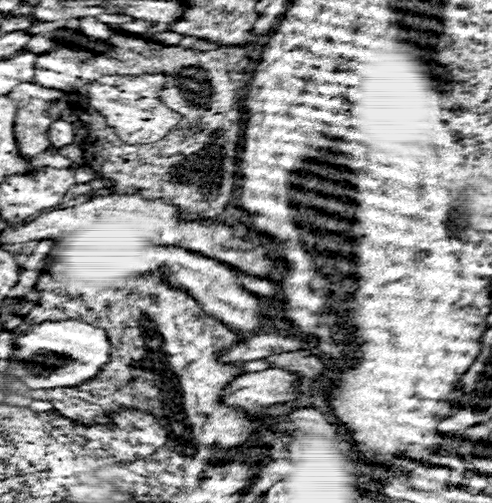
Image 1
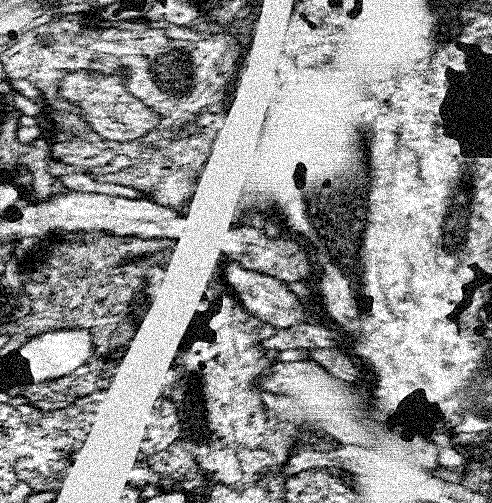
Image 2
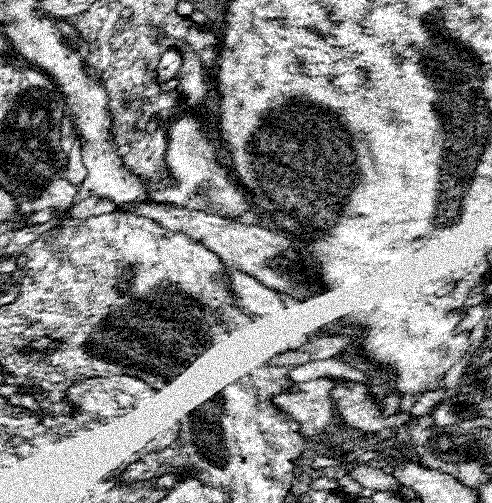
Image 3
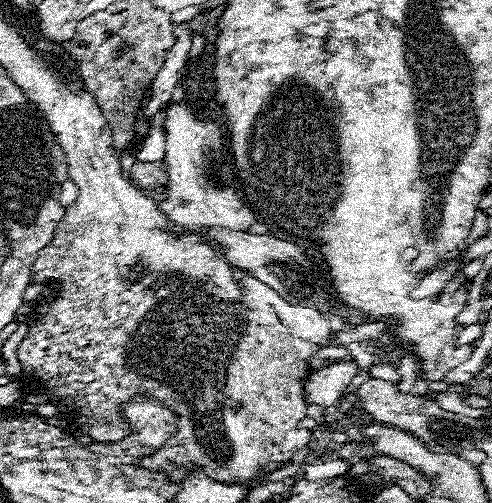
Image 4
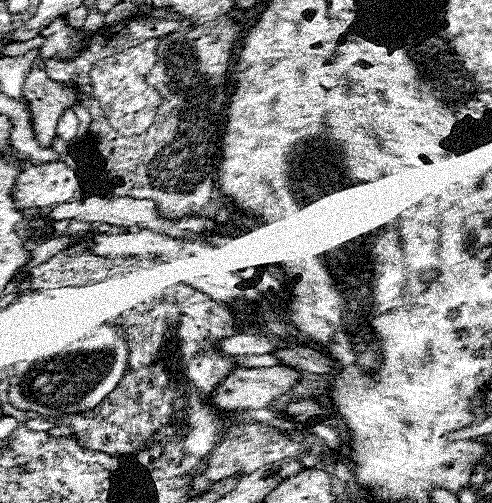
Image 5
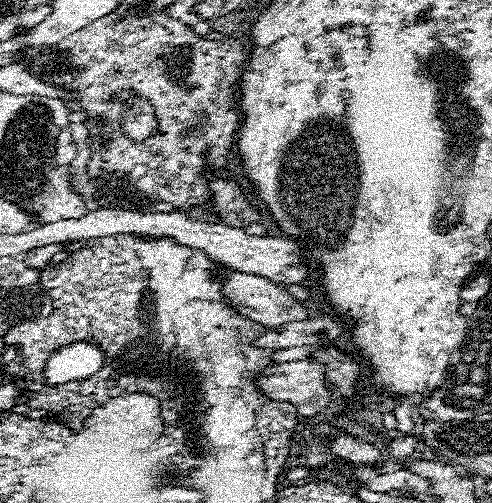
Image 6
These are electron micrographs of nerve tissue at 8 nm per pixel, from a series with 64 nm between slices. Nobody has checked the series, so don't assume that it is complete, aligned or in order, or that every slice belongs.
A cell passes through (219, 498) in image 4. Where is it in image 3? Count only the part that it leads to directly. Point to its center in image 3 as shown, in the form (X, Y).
(189, 500)

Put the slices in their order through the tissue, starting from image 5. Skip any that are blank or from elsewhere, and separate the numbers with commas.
5, 1, 2, 6, 3, 4

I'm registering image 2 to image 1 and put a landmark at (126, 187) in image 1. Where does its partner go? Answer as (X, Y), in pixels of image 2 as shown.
(103, 185)

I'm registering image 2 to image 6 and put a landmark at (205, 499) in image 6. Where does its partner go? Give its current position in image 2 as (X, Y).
(217, 499)

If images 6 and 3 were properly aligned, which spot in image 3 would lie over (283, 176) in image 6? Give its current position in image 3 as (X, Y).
(265, 164)

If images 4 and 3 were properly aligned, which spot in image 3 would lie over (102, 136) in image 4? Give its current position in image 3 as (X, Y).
(107, 117)

